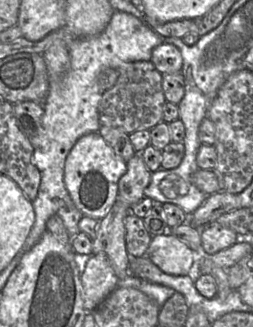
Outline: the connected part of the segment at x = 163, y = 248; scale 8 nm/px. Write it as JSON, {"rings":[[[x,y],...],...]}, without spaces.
{"rings":[[[157,234],[144,256],[163,272],[182,276],[190,273],[198,254],[173,234]]]}

